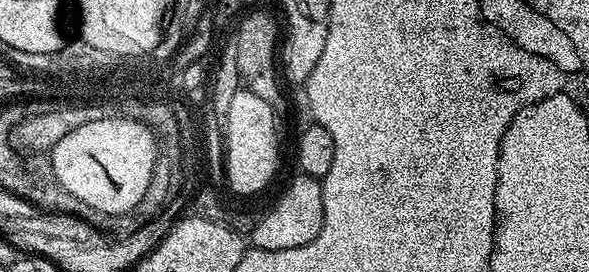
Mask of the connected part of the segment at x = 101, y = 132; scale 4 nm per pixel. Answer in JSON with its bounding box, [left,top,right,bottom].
[51,117,159,217]

